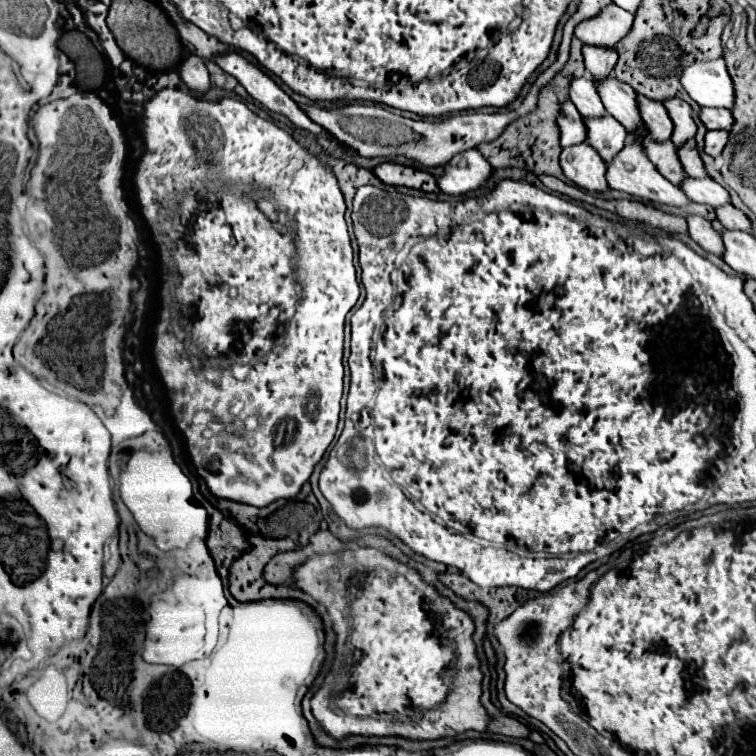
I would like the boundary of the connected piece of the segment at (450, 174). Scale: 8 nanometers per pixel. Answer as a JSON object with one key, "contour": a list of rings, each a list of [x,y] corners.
{"contour":[[[479,150],[463,152],[449,162],[449,168],[437,180],[441,192],[449,196],[463,196],[467,192],[483,188],[491,178],[491,164],[481,156]]]}

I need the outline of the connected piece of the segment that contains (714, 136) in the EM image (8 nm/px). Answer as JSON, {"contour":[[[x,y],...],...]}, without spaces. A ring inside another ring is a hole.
{"contour":[[[711,130],[705,136],[705,152],[713,158],[717,158],[721,154],[721,150],[727,146],[729,142],[729,132],[727,130]]]}

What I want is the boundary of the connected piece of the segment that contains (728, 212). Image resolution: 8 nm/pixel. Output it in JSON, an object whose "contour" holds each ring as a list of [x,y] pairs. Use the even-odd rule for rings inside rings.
{"contour":[[[725,206],[725,208],[717,208],[715,210],[717,212],[717,218],[719,218],[719,222],[727,228],[727,230],[741,230],[741,232],[747,232],[747,234],[751,234],[753,230],[751,230],[751,220],[741,212],[741,210],[737,210],[735,206]]]}

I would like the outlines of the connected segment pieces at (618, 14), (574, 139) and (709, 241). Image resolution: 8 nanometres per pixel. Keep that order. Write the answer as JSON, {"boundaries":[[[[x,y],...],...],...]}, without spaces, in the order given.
{"boundaries":[[[[609,4],[601,16],[593,20],[585,20],[575,28],[575,36],[587,46],[601,46],[601,48],[617,48],[617,44],[631,32],[633,16],[623,8],[615,8]]],[[[563,104],[559,124],[561,124],[561,148],[581,144],[587,140],[585,122],[573,104]]],[[[689,216],[687,218],[689,224],[689,236],[707,252],[723,256],[725,254],[725,246],[721,240],[721,234],[711,226],[709,220],[701,218],[701,216]]]]}

